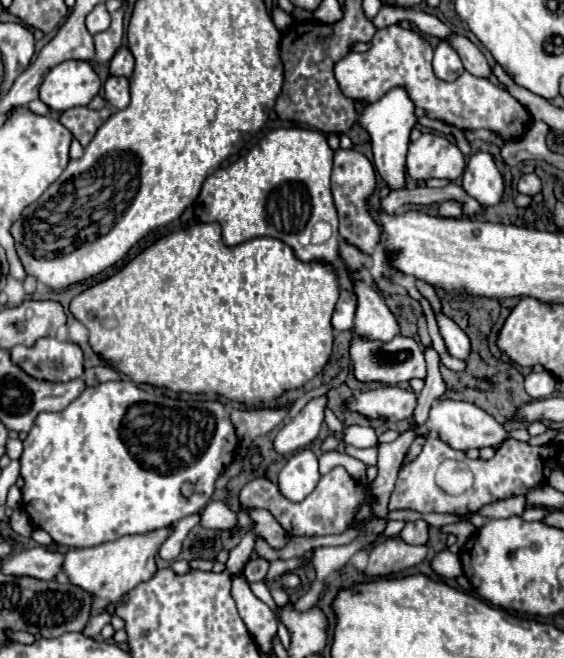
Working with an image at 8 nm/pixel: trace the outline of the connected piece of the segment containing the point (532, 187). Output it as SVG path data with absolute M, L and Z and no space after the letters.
M532 173L532 175L524 175L520 181L518 181L518 191L528 195L528 197L534 197L536 193L542 191L542 183L540 179Z

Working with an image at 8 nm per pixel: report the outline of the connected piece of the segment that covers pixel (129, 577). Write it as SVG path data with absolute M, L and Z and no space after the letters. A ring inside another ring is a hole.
M158 529L146 535L126 535L110 543L102 543L88 549L70 549L64 555L62 571L68 575L68 581L88 593L92 593L92 615L108 611L114 615L116 605L126 597L130 589L148 581L156 573L154 555L170 535L170 529Z

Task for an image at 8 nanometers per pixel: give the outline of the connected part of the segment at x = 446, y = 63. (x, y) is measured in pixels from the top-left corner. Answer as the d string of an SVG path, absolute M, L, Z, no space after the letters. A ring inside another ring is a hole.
M440 41L438 47L434 49L432 63L434 63L434 75L442 81L454 81L464 73L458 53L446 41Z

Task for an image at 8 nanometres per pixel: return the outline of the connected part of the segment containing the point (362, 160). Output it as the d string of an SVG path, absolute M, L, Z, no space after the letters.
M338 149L334 153L332 195L334 195L334 203L336 203L338 217L340 217L340 235L342 239L356 245L368 255L372 255L376 245L380 245L380 229L370 215L370 203L368 203L374 187L376 187L374 167L362 153L354 149Z

